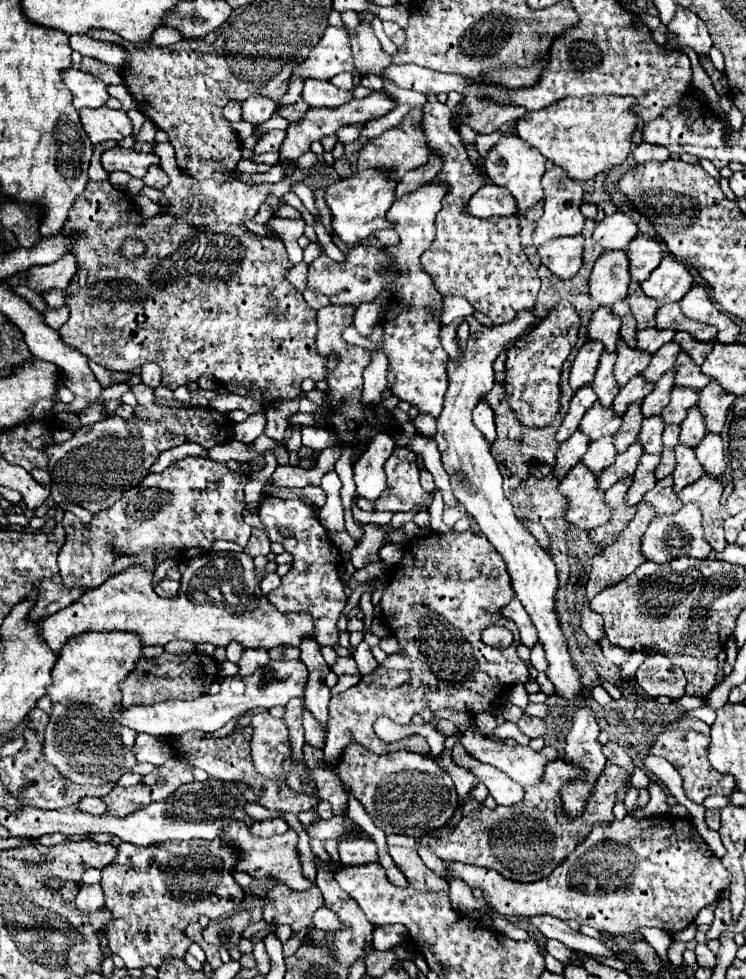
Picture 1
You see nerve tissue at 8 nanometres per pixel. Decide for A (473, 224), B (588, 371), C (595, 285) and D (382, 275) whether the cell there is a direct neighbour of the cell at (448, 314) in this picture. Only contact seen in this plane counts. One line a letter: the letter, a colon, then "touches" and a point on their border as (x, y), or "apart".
A: touches (464, 298)
B: apart
C: apart
D: touches (440, 311)

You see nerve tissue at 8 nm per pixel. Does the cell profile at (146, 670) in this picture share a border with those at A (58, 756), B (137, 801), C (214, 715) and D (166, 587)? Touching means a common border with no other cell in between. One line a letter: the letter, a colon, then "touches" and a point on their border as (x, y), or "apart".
A: touches (123, 679)
B: apart
C: touches (164, 701)
D: apart

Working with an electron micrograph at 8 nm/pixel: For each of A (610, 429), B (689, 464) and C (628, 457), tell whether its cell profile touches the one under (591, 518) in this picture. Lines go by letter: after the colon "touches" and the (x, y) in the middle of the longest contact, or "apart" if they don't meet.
A: apart
B: apart
C: touches (596, 485)

